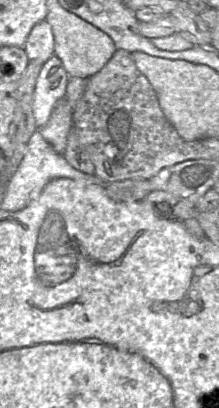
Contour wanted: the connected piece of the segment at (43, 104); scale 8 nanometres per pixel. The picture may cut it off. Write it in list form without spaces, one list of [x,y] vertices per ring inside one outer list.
[[[52,56],[42,66],[33,96],[33,115],[37,129],[43,127],[57,104],[66,95],[69,75],[61,60]]]

